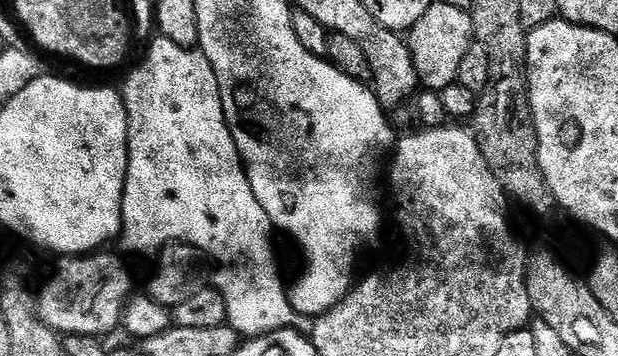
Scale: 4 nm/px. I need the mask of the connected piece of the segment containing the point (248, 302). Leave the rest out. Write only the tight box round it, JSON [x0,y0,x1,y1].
[117,35,313,338]

